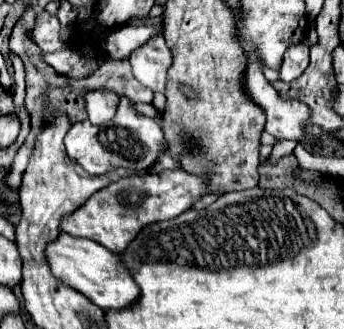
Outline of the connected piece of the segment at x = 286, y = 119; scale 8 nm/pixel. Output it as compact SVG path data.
M255 55L247 57L247 71L245 71L245 89L247 95L265 111L267 125L265 131L275 135L277 139L293 139L303 145L307 143L305 135L305 121L307 121L307 107L303 103L295 103L295 99L281 99L277 91L269 85L269 81L261 73L261 63Z

